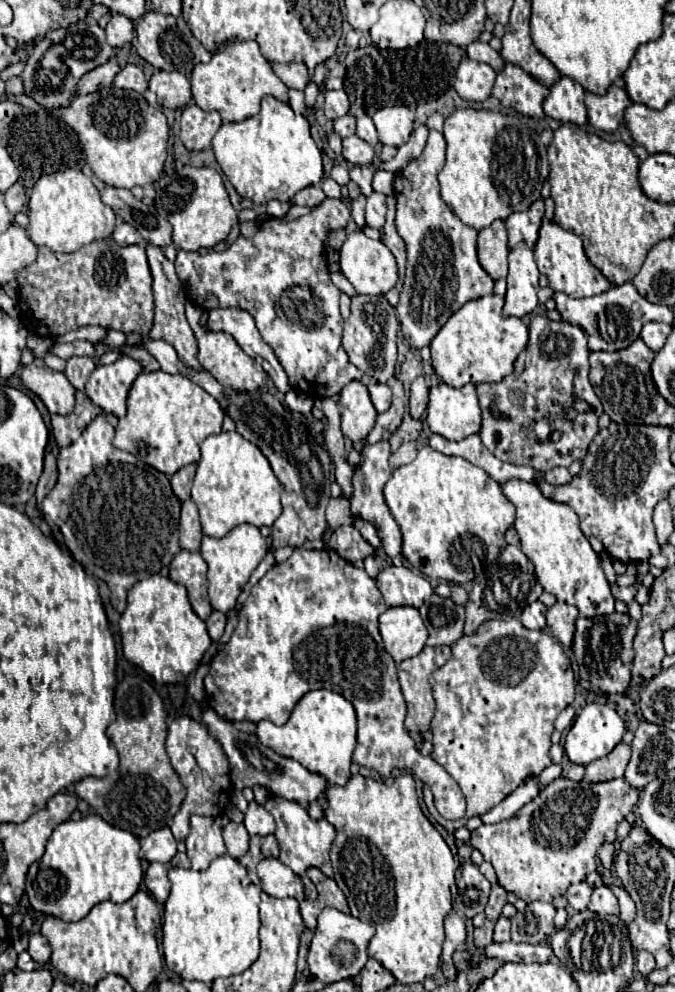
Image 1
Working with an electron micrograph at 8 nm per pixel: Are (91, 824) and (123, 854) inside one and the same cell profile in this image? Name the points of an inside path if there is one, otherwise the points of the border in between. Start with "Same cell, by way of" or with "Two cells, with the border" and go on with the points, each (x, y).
Same cell, by way of (118, 838)

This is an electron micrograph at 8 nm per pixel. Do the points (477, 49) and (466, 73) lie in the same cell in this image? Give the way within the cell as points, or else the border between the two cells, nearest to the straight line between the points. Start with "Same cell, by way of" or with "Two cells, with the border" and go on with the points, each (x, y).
Two cells, with the border (467, 56), (469, 58), (474, 59), (475, 61), (480, 61), (481, 63), (488, 63), (491, 67), (497, 70)

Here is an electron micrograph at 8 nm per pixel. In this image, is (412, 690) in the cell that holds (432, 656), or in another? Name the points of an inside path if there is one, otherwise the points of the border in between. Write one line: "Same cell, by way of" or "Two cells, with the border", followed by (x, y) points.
Same cell, by way of (424, 674)

